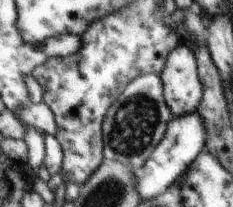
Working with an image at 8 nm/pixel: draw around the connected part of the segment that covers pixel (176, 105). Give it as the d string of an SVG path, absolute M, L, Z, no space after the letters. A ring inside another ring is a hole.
M180 42L179 46L170 50L161 70L163 94L167 106L176 117L198 110L201 98L201 80L197 80L195 72L195 55Z

